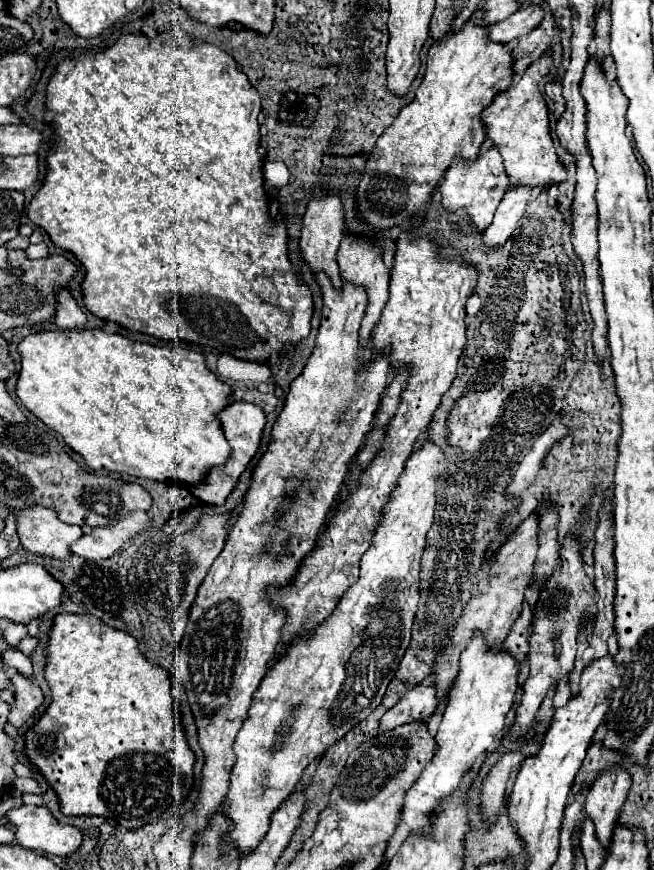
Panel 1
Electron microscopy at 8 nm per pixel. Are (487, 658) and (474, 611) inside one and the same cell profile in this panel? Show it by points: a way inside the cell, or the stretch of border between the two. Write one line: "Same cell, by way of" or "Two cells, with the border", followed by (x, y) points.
Two cells, with the border (447, 695), (452, 688), (457, 670), (459, 670), (460, 655), (472, 640), (475, 630), (480, 630), (486, 635), (488, 645), (491, 648), (500, 647)

